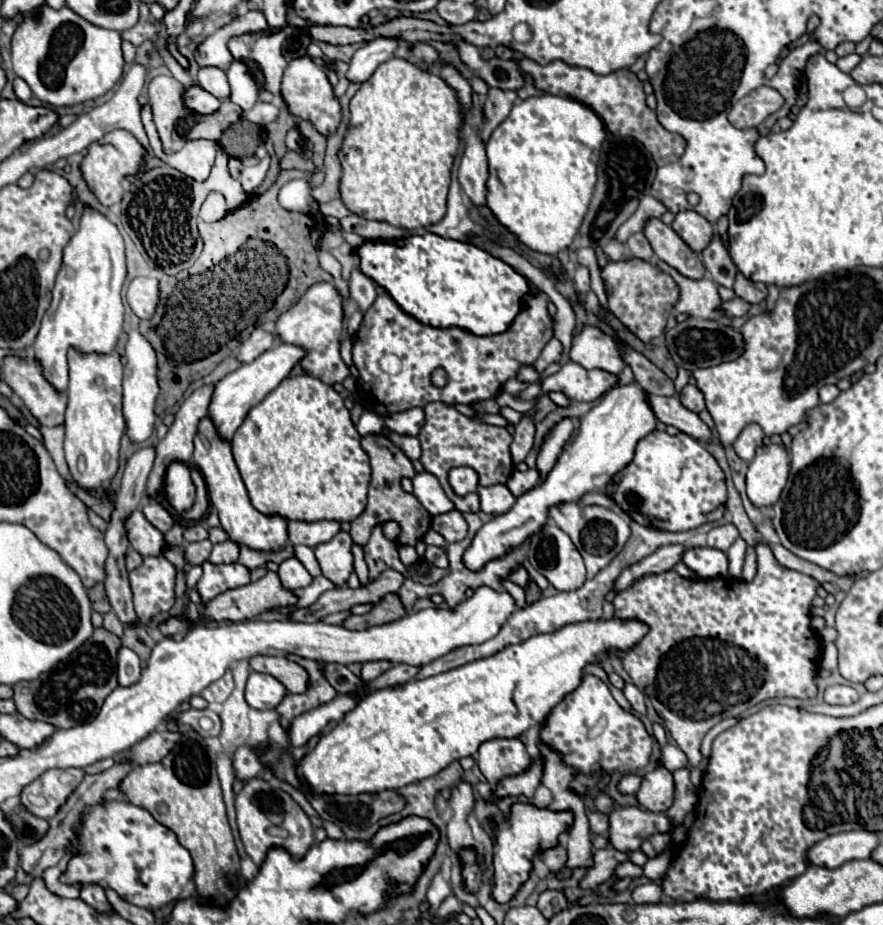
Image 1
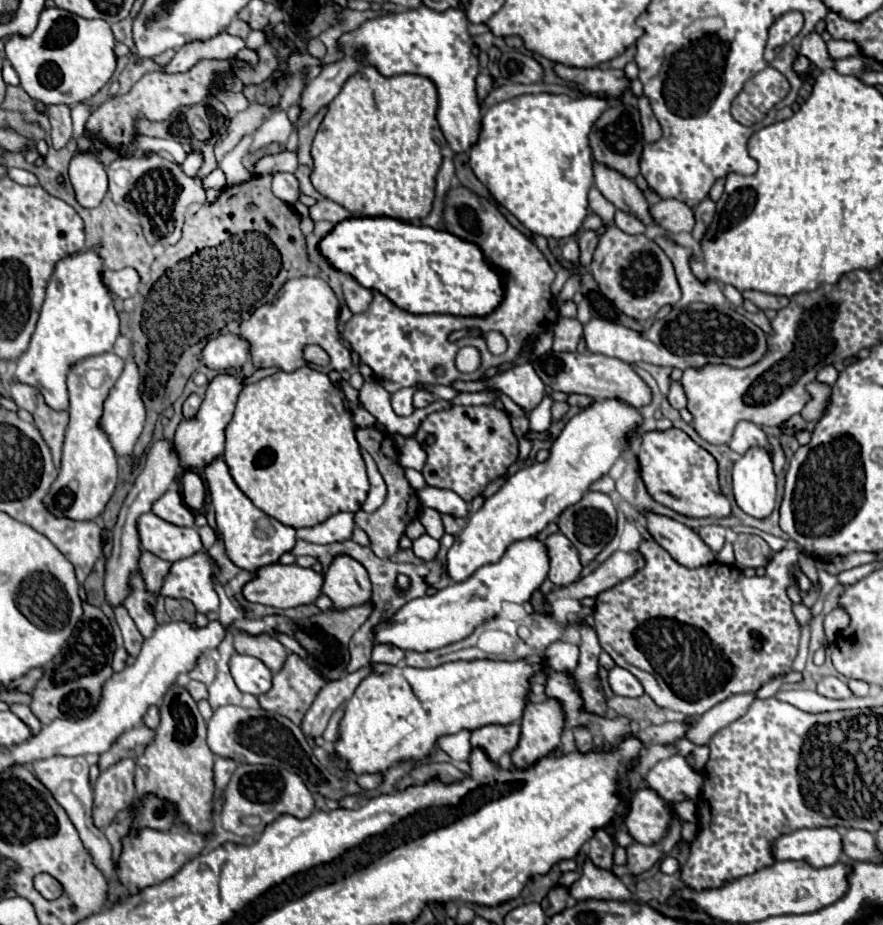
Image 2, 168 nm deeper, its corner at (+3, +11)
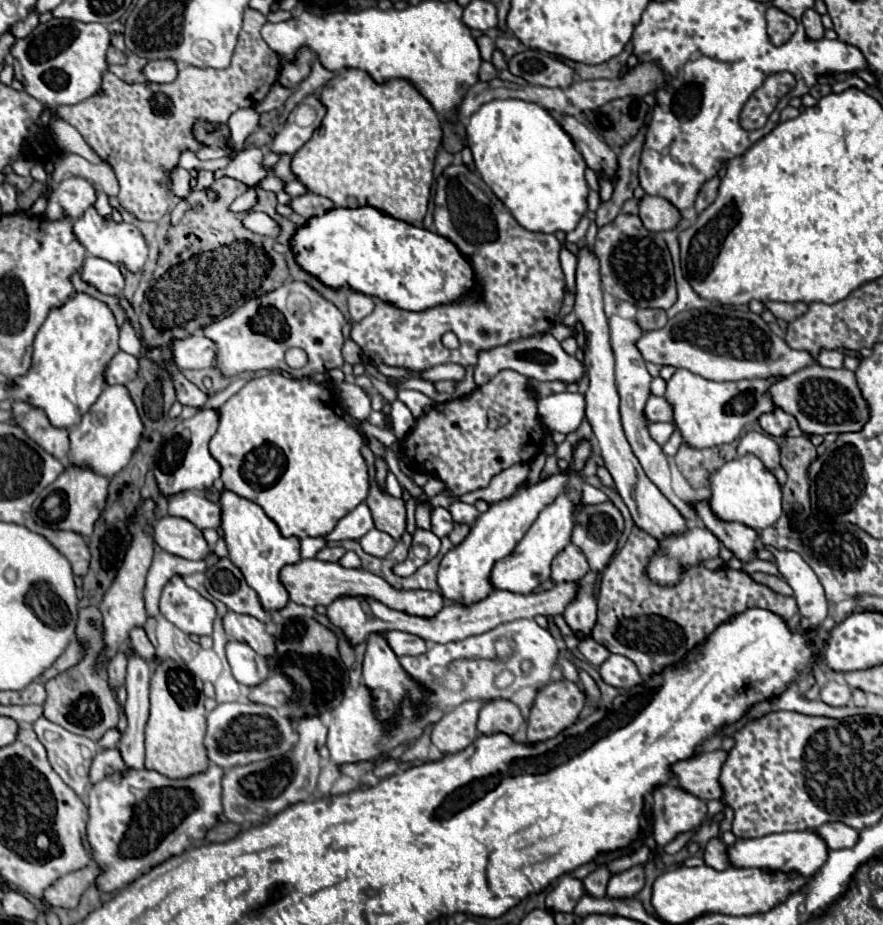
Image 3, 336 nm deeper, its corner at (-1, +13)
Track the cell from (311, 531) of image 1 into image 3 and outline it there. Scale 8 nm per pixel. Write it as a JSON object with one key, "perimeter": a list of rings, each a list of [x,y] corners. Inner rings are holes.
{"perimeter":[[[366,504],[356,506],[346,518],[342,518],[336,528],[326,536],[328,542],[338,542],[338,540],[358,540],[362,538],[368,530],[374,528],[374,520],[370,514],[370,508]]]}

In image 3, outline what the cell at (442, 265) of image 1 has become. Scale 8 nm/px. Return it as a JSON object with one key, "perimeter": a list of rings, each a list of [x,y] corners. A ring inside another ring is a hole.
{"perimeter":[[[332,208],[324,216],[312,216],[306,224],[298,226],[290,238],[290,248],[296,256],[298,266],[316,276],[322,284],[330,288],[350,288],[354,292],[376,296],[392,306],[422,312],[438,304],[448,304],[460,300],[468,290],[474,288],[474,274],[468,260],[458,252],[458,248],[426,228],[416,228],[402,220],[396,220],[378,208]]]}

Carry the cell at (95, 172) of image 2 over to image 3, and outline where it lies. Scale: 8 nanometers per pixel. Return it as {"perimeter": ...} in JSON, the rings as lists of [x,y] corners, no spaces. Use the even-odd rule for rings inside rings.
{"perimeter":[[[78,176],[66,178],[48,196],[44,218],[78,220],[86,212],[86,208],[90,208],[94,202],[96,202],[96,192],[92,182],[86,182],[84,178]]]}

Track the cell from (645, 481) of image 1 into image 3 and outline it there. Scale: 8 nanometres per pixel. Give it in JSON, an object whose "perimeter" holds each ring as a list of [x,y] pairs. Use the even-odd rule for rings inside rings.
{"perimeter":[[[702,502],[696,506],[698,514],[702,516],[706,528],[740,560],[740,562],[750,562],[756,558],[756,546],[760,534],[744,524],[738,522],[722,522],[716,518],[716,514],[710,510],[708,502]]]}

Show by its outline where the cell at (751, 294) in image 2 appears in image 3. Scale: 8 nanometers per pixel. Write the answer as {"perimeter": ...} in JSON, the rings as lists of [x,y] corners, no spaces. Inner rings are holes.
{"perimeter":[[[766,302],[766,308],[780,320],[784,322],[792,322],[796,320],[800,314],[804,314],[808,310],[808,306],[803,302],[782,303],[782,302]]]}

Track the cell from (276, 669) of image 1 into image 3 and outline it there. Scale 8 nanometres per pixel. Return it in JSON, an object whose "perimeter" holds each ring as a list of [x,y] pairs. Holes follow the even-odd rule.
{"perimeter":[[[226,612],[224,616],[224,630],[230,640],[246,642],[252,650],[256,650],[260,656],[272,656],[274,654],[274,638],[266,632],[264,624],[248,614],[236,614]]]}

